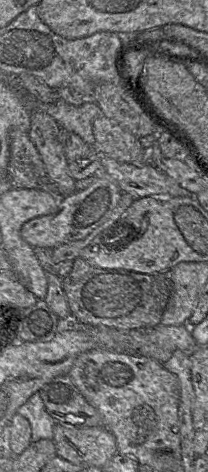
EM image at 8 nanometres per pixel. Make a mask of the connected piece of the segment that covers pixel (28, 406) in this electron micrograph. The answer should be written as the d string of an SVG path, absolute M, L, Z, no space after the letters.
M39 392L34 393L18 410L31 424L32 442L53 439L55 420L46 410Z

